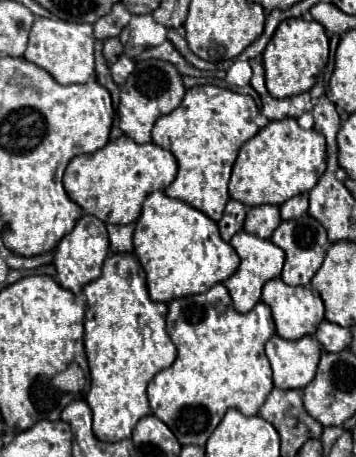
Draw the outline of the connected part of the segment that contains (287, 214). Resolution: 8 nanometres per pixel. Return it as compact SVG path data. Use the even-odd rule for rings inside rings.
M302 193L302 195L288 199L284 205L280 205L280 211L282 211L282 219L302 217L308 211L308 193Z

